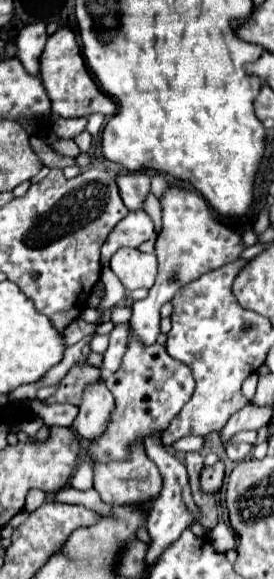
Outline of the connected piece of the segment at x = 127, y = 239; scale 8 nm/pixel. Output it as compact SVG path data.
M134 211L128 213L126 219L122 219L112 233L108 235L106 243L102 245L102 257L100 263L102 267L108 265L110 257L120 249L120 247L140 247L144 241L154 237L154 225L148 217L146 211Z

